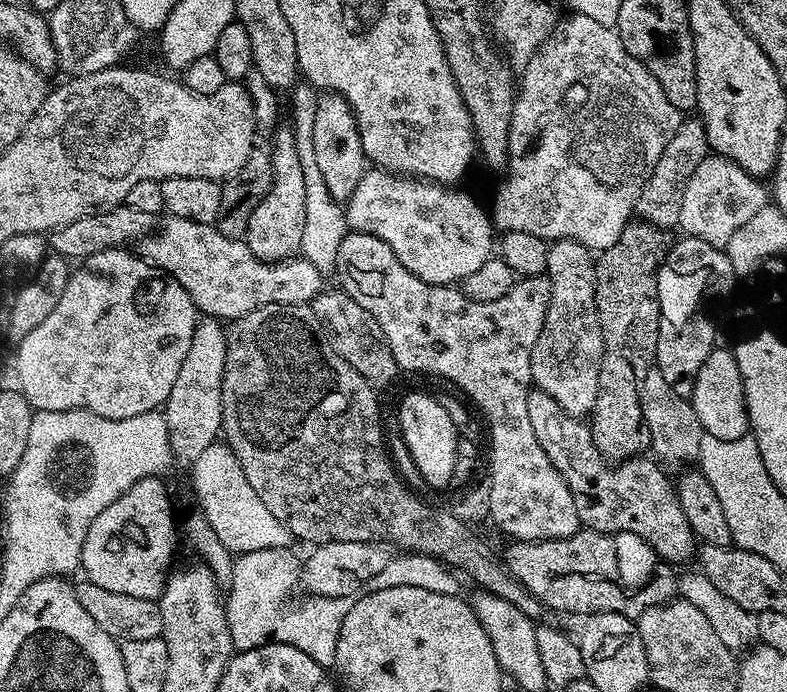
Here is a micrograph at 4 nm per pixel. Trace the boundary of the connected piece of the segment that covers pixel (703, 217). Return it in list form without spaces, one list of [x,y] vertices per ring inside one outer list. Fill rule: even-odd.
[[[710,154],[698,162],[694,174],[686,182],[686,194],[682,194],[682,214],[678,225],[681,233],[710,242],[710,246],[727,249],[734,230],[750,222],[758,210],[766,207],[770,192],[763,188],[761,181],[750,175],[742,166],[730,158]]]

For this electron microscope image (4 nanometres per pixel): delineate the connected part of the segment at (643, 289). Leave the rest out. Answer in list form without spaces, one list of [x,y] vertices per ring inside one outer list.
[[[629,222],[618,242],[599,253],[596,265],[596,313],[600,319],[604,353],[598,370],[598,398],[590,413],[590,427],[598,454],[609,462],[631,460],[649,447],[642,418],[635,360],[649,355],[660,322],[656,271],[668,254],[669,233],[647,222]]]

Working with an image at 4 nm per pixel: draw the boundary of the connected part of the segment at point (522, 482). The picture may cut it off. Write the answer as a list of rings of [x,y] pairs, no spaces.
[[[350,230],[342,238],[342,246],[338,246],[338,258],[336,259],[334,276],[335,279],[340,279],[337,280],[339,287],[343,288],[346,294],[350,294],[350,298],[354,298],[354,302],[358,302],[358,306],[363,306],[364,309],[370,310],[370,314],[374,314],[378,326],[382,326],[382,334],[386,334],[386,342],[394,354],[397,369],[404,371],[405,368],[408,372],[429,372],[432,376],[441,376],[442,379],[449,380],[452,384],[457,384],[480,407],[481,414],[488,419],[488,428],[492,431],[492,473],[486,476],[490,490],[488,512],[490,520],[493,520],[506,535],[512,536],[508,538],[513,541],[557,540],[581,531],[582,525],[578,518],[578,510],[574,510],[574,498],[570,494],[566,482],[562,482],[562,474],[558,474],[558,470],[554,470],[550,458],[546,458],[546,450],[542,450],[542,446],[538,446],[538,438],[534,438],[534,430],[530,426],[530,417],[526,411],[526,398],[532,384],[530,358],[534,350],[534,342],[538,342],[538,334],[542,334],[542,326],[546,322],[546,310],[550,306],[550,282],[547,275],[526,276],[517,279],[513,283],[512,289],[502,298],[495,300],[495,302],[474,302],[469,296],[465,296],[459,287],[422,282],[422,278],[410,274],[410,270],[406,270],[406,266],[402,266],[402,262],[398,262],[398,254],[394,254],[394,250],[390,250],[390,246],[386,242],[382,242],[382,238],[374,238],[374,234]]]

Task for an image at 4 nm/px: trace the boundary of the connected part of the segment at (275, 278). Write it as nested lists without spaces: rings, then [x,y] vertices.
[[[168,216],[165,221],[164,225],[160,224],[155,231],[139,241],[138,255],[147,264],[153,264],[168,276],[173,276],[182,286],[182,290],[186,290],[186,294],[190,294],[197,309],[205,317],[215,318],[221,322],[231,322],[239,316],[250,314],[250,310],[271,304],[311,305],[313,298],[319,296],[326,287],[325,273],[319,272],[309,260],[293,258],[279,260],[277,264],[268,264],[264,260],[259,260],[243,239],[226,238],[213,225],[190,222],[186,218],[178,218],[177,216]]]

